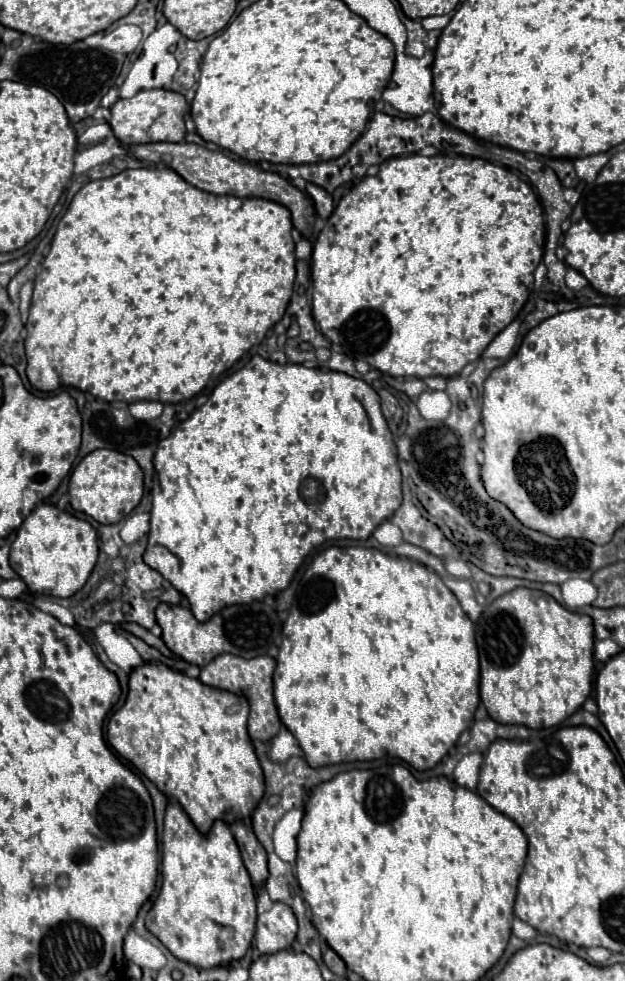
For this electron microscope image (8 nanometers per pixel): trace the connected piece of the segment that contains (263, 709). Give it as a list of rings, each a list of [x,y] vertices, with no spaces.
[[[225,653],[225,655],[215,657],[209,665],[205,665],[201,669],[199,681],[205,685],[211,685],[211,687],[217,687],[217,689],[245,697],[249,701],[249,709],[251,709],[249,711],[249,735],[251,735],[251,739],[269,741],[281,729],[281,721],[279,721],[277,707],[273,701],[273,681],[271,681],[273,671],[275,671],[275,659],[269,655],[261,655],[255,659],[243,659],[243,657]]]

